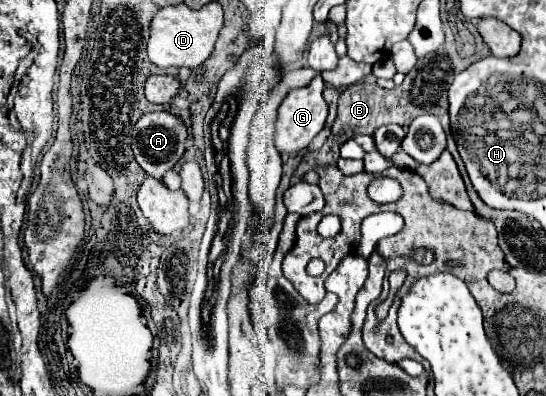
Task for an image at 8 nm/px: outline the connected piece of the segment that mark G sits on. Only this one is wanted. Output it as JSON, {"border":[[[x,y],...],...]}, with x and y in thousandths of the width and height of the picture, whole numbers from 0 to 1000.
{"border":[[[581,189],[566,215],[533,225],[526,235],[526,245],[518,250],[518,260],[511,265],[511,290],[507,290],[507,311],[504,311],[504,326],[507,326],[504,331],[504,371],[515,386],[540,386],[540,381],[559,376],[573,356],[573,346],[595,321],[592,311],[603,290],[603,270],[592,250],[592,225],[595,225],[595,210]]]}

